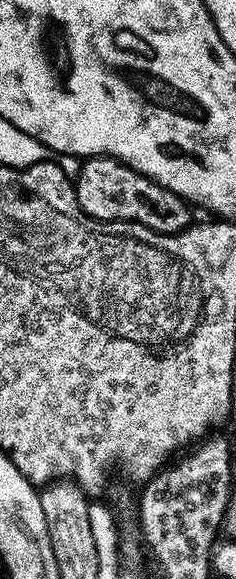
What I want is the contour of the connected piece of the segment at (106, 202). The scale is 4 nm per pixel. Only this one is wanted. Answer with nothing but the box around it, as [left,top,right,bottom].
[75,157,195,235]

